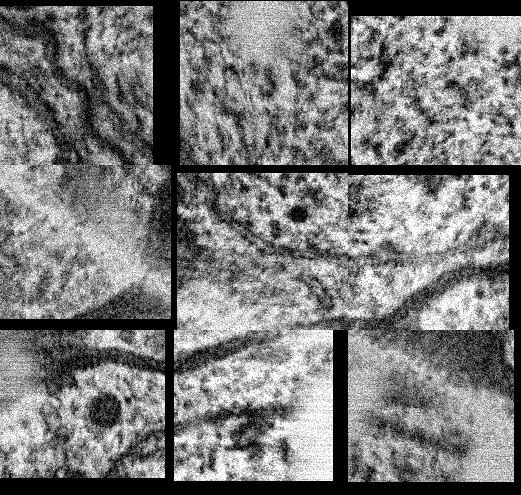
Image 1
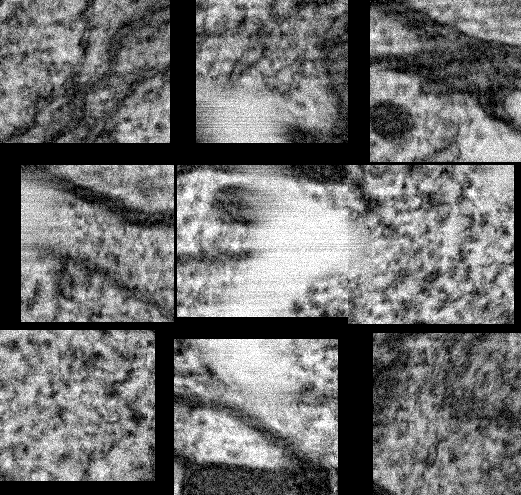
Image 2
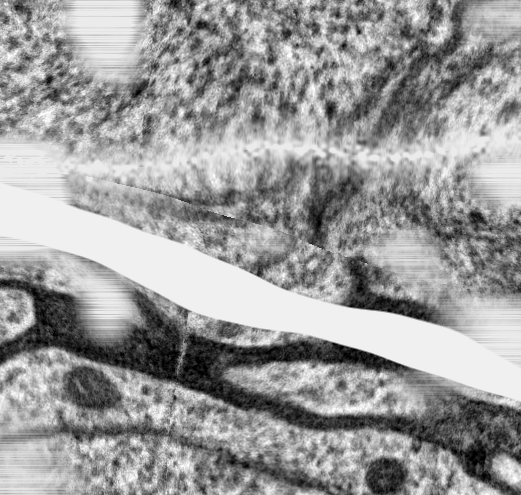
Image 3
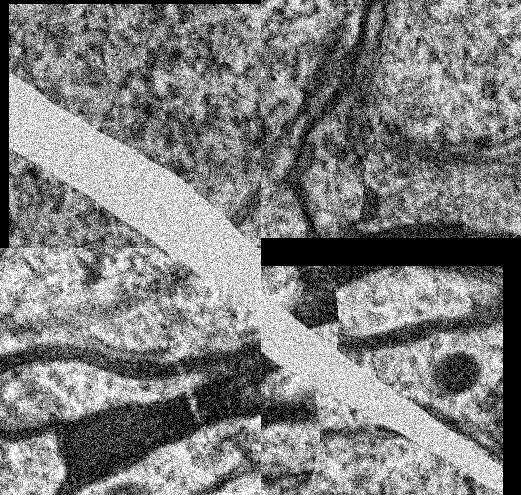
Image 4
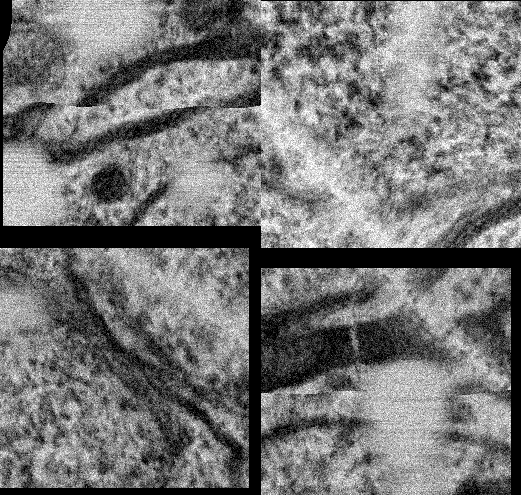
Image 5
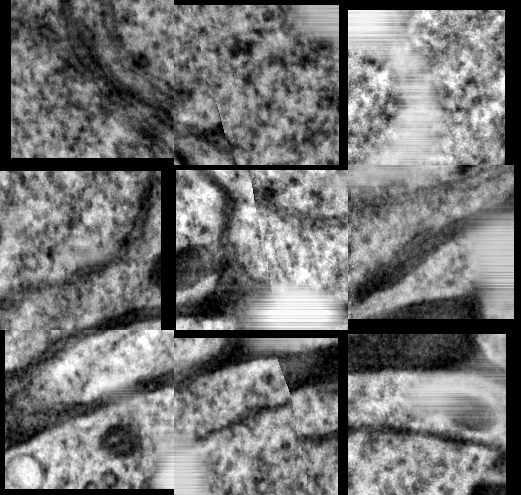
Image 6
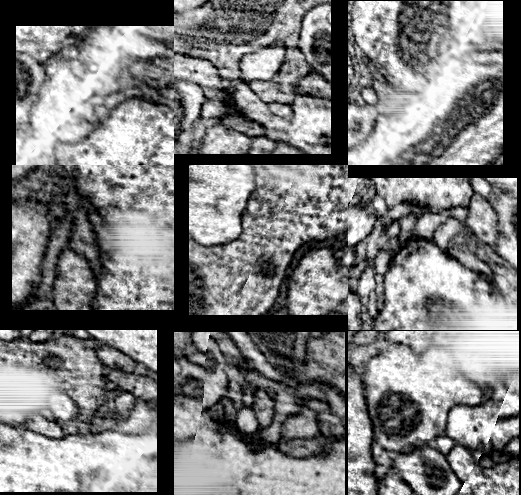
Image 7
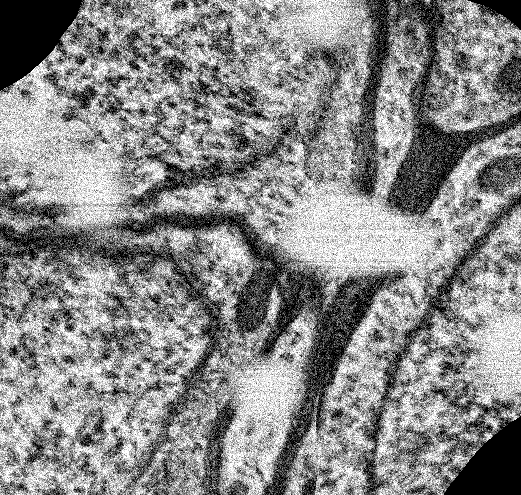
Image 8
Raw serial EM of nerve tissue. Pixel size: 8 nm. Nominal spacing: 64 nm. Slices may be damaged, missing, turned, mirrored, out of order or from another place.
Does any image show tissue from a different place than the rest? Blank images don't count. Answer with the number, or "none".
7

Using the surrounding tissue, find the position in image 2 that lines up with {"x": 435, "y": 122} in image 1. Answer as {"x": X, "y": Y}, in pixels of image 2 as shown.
{"x": 108, "y": 394}

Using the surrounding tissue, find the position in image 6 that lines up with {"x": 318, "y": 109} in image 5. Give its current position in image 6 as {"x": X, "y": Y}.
{"x": 288, "y": 114}

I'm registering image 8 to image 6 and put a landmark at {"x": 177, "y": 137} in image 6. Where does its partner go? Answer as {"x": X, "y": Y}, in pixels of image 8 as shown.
{"x": 152, "y": 210}

